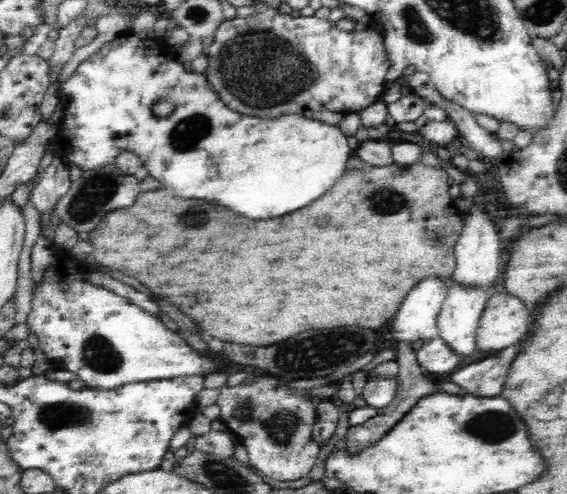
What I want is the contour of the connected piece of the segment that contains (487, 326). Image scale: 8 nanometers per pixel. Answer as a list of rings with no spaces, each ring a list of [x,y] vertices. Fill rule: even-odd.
[[[506,292],[492,294],[480,318],[476,348],[480,352],[500,352],[523,341],[531,320],[531,310],[521,299]]]

